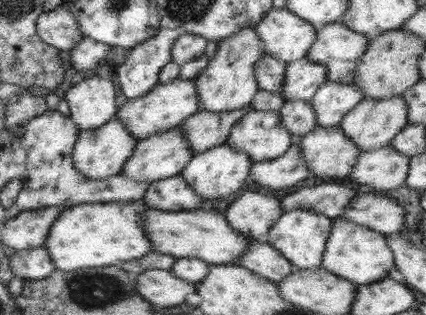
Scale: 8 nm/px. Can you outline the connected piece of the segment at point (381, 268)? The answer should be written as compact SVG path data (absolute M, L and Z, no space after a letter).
M341 217L331 221L320 265L353 285L365 285L388 277L387 272L394 266L393 255L383 233Z

